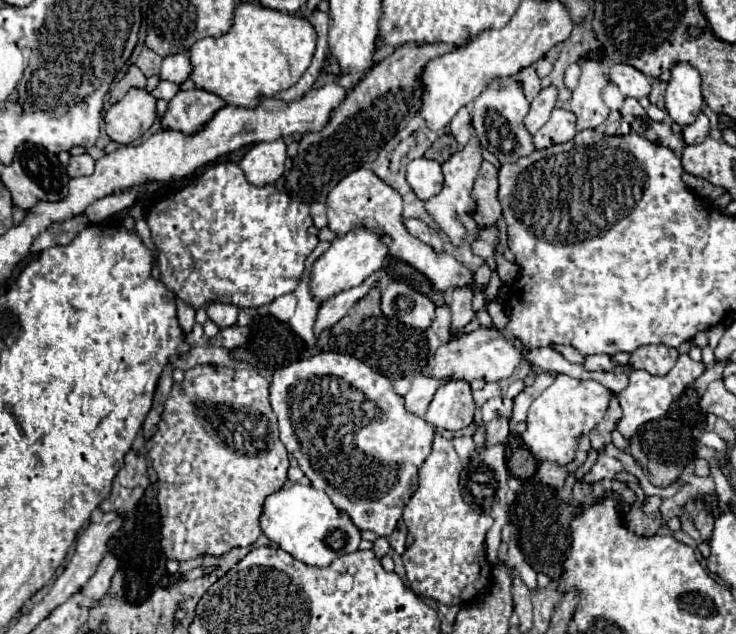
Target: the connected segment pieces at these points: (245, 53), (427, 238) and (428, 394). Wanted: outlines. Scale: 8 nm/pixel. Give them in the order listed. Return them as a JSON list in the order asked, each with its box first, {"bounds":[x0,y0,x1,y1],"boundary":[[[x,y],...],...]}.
[{"bounds":[191,2,317,106],"boundary":[[[243,2],[235,10],[229,34],[201,38],[191,48],[193,74],[197,88],[223,98],[231,106],[255,106],[259,96],[275,96],[297,84],[315,54],[317,34],[307,18],[271,10],[255,2]]]},{"bounds":[403,218,443,250],"boundary":[[[409,218],[409,220],[403,220],[403,226],[407,228],[407,232],[415,238],[419,238],[421,242],[433,246],[435,250],[443,250],[443,242],[441,242],[441,236],[439,232],[435,232],[433,228],[429,228],[423,220],[415,220],[415,218]]]},{"bounds":[405,374,443,416],"boundary":[[[417,374],[413,378],[413,384],[409,392],[405,394],[405,410],[413,412],[415,416],[423,416],[433,394],[443,382],[433,382],[433,378],[425,378],[423,374]]]}]

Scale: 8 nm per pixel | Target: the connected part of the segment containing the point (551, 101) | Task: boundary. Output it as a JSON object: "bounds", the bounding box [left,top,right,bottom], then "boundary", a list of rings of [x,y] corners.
{"bounds":[525,86,559,134],"boundary":[[[547,86],[531,102],[531,110],[529,110],[527,118],[525,118],[525,126],[527,126],[527,130],[531,134],[535,134],[549,120],[549,114],[557,104],[557,94],[559,94],[559,90],[555,86]]]}

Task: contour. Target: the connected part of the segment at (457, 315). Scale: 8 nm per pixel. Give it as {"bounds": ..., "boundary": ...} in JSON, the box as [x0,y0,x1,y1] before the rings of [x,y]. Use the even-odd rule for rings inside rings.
{"bounds":[447,290,475,338],"boundary":[[[451,290],[447,296],[447,302],[449,302],[449,308],[451,308],[451,328],[449,328],[449,338],[455,338],[455,334],[467,326],[475,312],[471,308],[471,298],[473,298],[473,292],[471,290]]]}

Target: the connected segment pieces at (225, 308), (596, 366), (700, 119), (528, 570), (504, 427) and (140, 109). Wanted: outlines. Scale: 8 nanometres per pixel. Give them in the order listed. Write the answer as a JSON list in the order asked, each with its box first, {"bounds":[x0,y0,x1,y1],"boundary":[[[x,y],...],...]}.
[{"bounds":[205,302,237,328],"boundary":[[[211,302],[205,308],[207,316],[219,326],[219,328],[227,328],[233,326],[237,320],[237,308],[233,304],[221,304],[221,302]]]},{"bounds":[585,354,619,372],"boundary":[[[603,354],[603,356],[587,356],[585,358],[585,368],[587,370],[605,370],[605,372],[609,372],[609,370],[619,368],[619,364],[615,364],[615,360],[611,356]]]},{"bounds":[683,112,709,144],"boundary":[[[703,112],[697,116],[697,120],[693,124],[683,128],[683,138],[687,144],[703,142],[707,138],[707,134],[709,134],[709,118]]]},{"bounds":[519,562,537,590],"boundary":[[[525,562],[525,564],[521,564],[519,566],[519,574],[521,574],[521,578],[523,578],[523,582],[531,588],[531,590],[535,590],[537,588],[537,574],[535,574],[535,570]]]},{"bounds":[485,418,509,446],"boundary":[[[495,418],[489,424],[485,424],[485,446],[505,442],[509,436],[509,420],[507,418]]]},{"bounds":[105,88,155,146],"boundary":[[[133,88],[105,110],[105,130],[111,140],[127,146],[139,140],[155,118],[155,98],[145,90]]]}]

